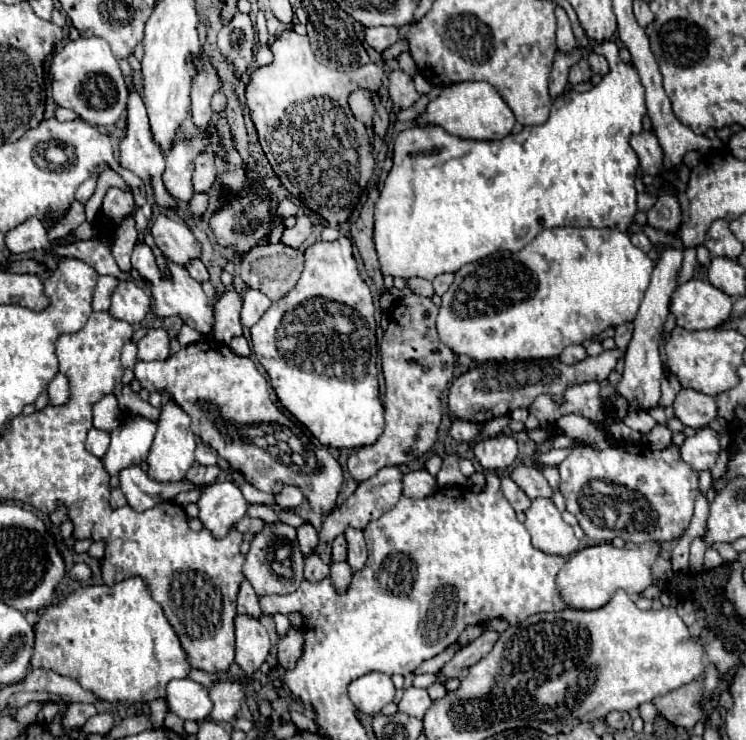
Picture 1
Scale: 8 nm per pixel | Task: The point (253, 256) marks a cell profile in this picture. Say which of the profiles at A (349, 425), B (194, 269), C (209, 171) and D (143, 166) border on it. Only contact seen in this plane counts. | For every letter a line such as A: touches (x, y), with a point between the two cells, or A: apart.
A: touches (296, 283)
B: apart
C: apart
D: apart

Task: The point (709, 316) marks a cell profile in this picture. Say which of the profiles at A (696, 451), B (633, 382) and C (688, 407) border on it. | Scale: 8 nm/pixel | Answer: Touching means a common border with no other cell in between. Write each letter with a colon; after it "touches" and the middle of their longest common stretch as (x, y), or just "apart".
A: apart
B: touches (670, 298)
C: apart

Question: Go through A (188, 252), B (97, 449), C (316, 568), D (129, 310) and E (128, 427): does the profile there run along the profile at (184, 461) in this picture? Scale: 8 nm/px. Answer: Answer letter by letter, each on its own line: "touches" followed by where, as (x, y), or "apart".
A: apart
B: apart
C: apart
D: apart
E: touches (152, 441)

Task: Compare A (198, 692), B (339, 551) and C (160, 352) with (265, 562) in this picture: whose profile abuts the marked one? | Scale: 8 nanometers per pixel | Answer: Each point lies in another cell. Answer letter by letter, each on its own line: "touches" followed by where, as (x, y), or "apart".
A: apart
B: apart
C: apart

